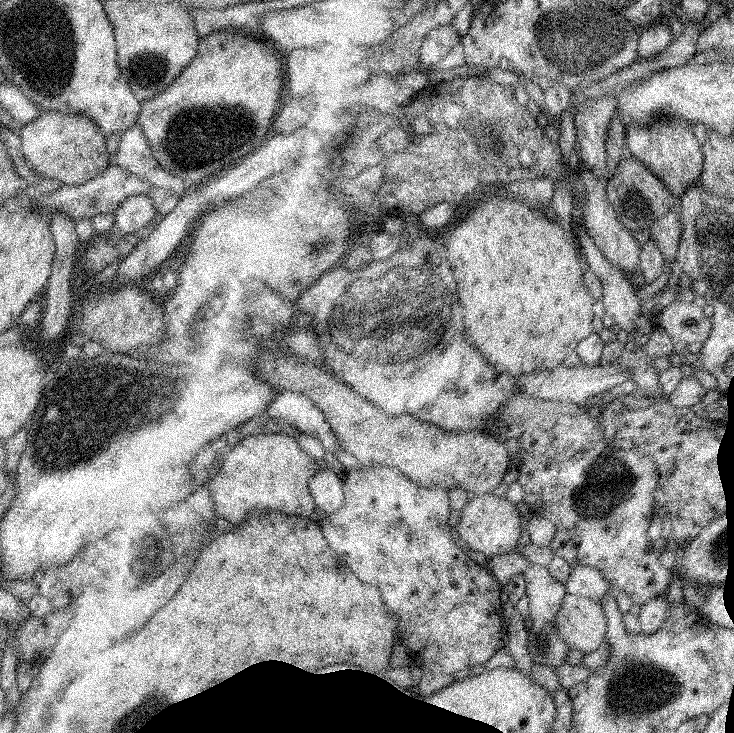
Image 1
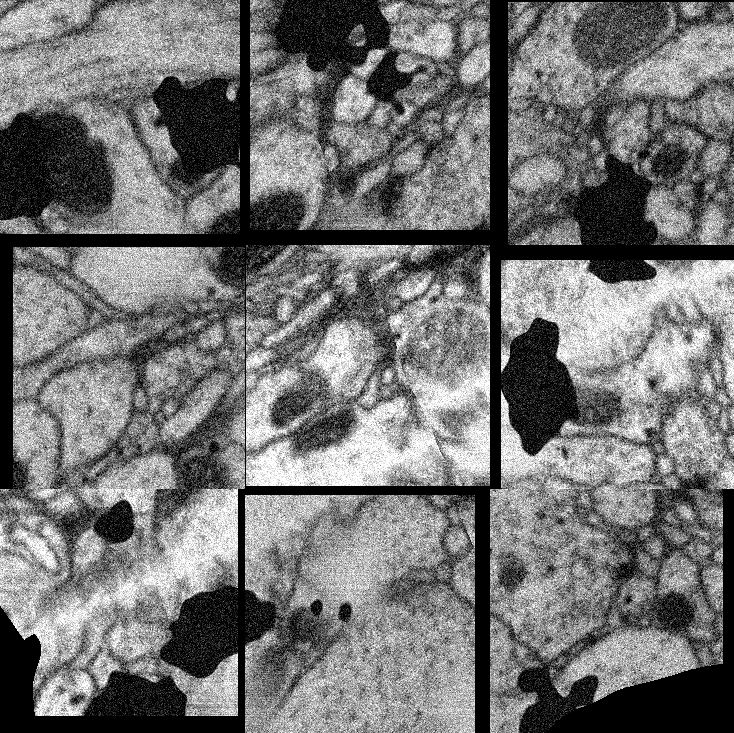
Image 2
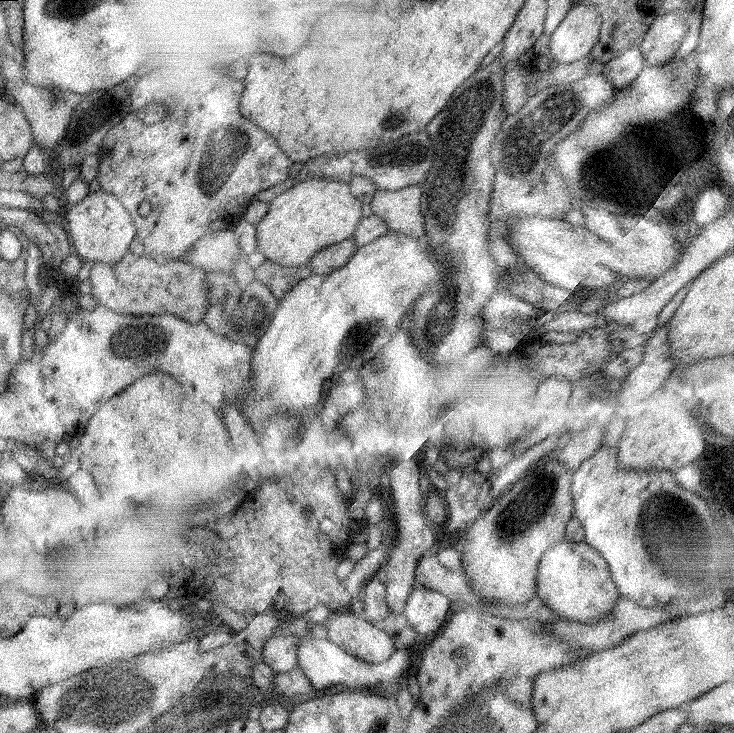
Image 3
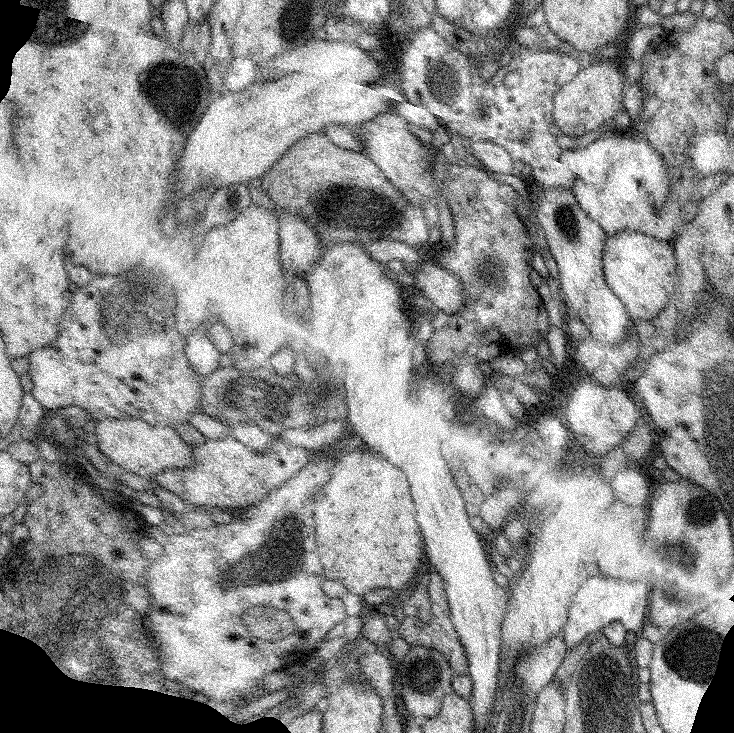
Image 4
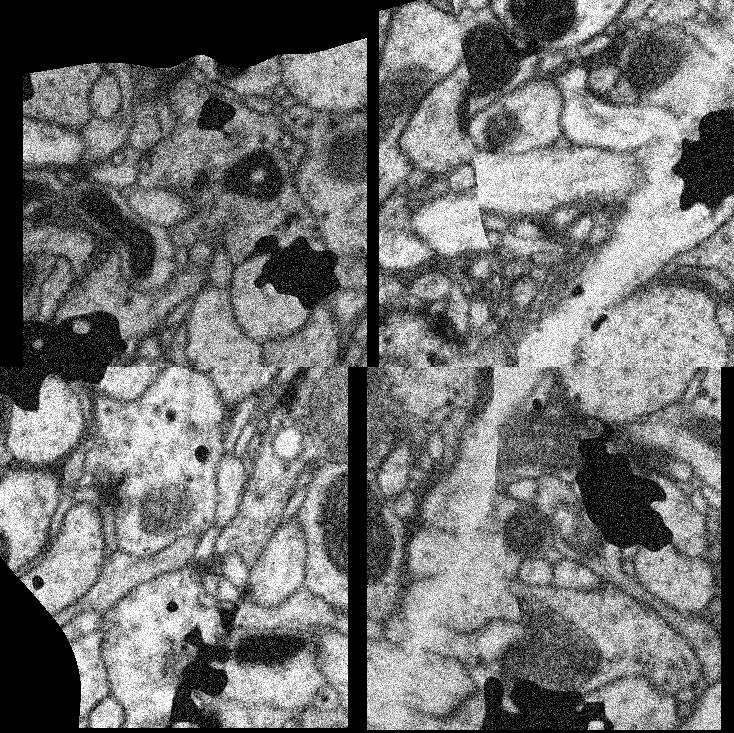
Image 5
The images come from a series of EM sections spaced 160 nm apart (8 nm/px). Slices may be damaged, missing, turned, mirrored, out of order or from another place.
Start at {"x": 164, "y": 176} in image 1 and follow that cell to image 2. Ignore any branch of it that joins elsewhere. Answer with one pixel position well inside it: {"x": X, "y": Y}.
{"x": 203, "y": 284}

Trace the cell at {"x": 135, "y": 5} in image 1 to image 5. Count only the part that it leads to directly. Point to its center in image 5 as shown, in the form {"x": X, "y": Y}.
{"x": 270, "y": 296}

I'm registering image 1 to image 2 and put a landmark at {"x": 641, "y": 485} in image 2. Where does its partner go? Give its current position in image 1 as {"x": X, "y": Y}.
{"x": 493, "y": 500}

